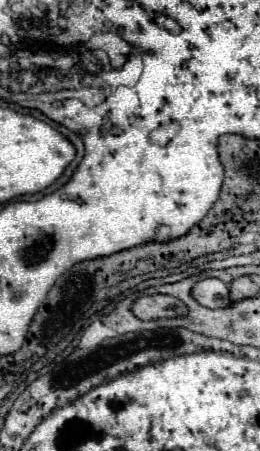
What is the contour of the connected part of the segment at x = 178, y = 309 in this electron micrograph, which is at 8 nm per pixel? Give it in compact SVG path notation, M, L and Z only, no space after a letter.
M146 295L132 305L132 313L138 319L164 319L164 317L184 317L188 307L170 295Z

